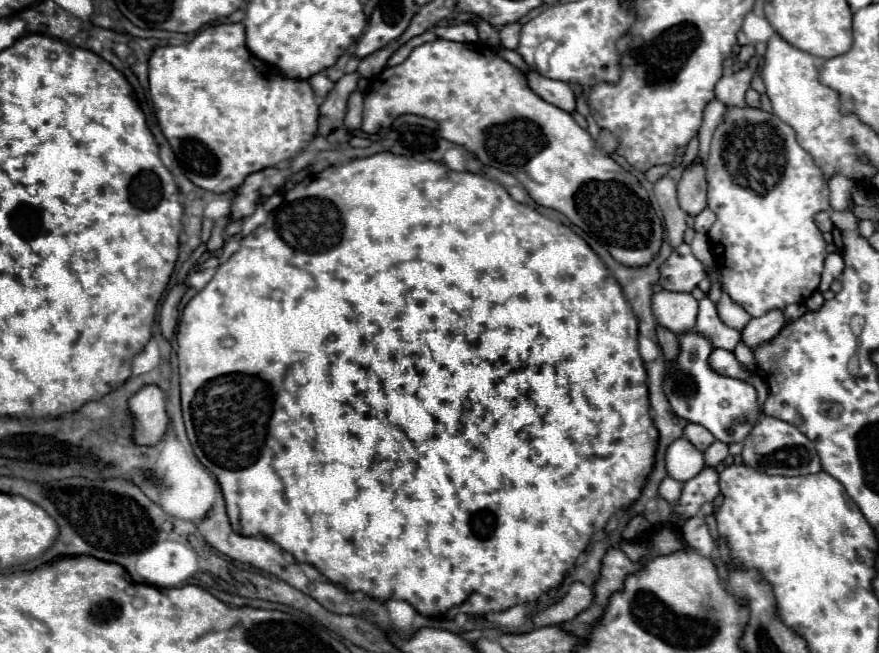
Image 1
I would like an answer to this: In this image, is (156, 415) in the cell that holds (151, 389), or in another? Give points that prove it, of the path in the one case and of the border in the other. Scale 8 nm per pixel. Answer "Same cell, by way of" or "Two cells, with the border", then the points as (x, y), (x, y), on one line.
Same cell, by way of (158, 415)

